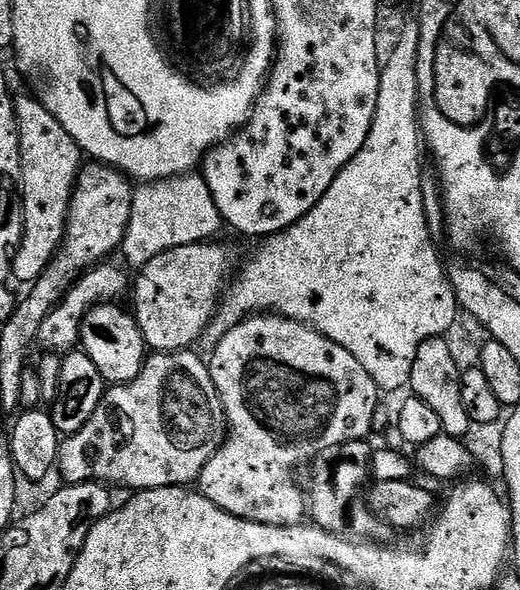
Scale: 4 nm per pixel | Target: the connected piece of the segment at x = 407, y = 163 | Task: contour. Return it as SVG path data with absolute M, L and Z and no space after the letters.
M409 18L409 21L402 23L400 25L400 32L399 32L399 40L396 43L396 49L392 52L392 57L388 61L387 66L383 66L381 68L381 77L379 78L379 102L375 106L375 118L371 122L371 130L367 134L367 142L363 142L363 146L359 150L359 154L355 154L355 158L351 158L351 162L347 162L347 166L345 169L342 170L341 173L335 178L335 182L331 182L331 186L328 188L327 191L323 194L323 198L314 206L310 212L303 217L302 220L299 222L295 222L290 226L290 228L285 228L282 232L278 232L276 236L268 237L264 241L265 244L262 246L261 249L258 250L257 253L254 254L253 257L250 258L249 261L246 262L245 265L241 268L241 273L237 276L237 281L234 282L233 285L230 283L228 287L224 289L223 295L218 303L216 313L213 317L213 320L209 324L208 328L205 329L205 335L203 337L204 343L209 343L209 346L216 346L224 338L225 335L227 335L233 327L235 327L237 324L242 324L244 320L249 319L250 316L255 316L258 314L272 314L274 316L282 316L283 318L287 318L288 320L294 320L295 322L299 324L305 324L308 328L313 328L318 332L319 334L323 334L326 336L327 339L329 339L331 342L335 342L339 346L343 346L343 350L347 350L350 352L351 355L353 355L355 358L359 358L359 366L363 366L363 370L367 370L367 374L371 374L371 378L374 382L376 382L378 389L382 393L385 392L397 392L402 387L403 389L408 385L409 383L409 375L411 374L411 366L415 362L415 354L419 354L419 346L423 342L427 342L431 338L435 338L436 336L444 337L445 333L447 332L448 328L452 326L454 322L456 322L457 318L459 317L459 307L457 304L456 296L453 293L453 288L449 284L449 277L447 275L447 268L446 265L441 265L441 256L439 253L437 253L438 246L435 243L435 239L433 236L428 232L428 224L427 224L427 218L424 216L424 206L423 206L423 193L420 190L420 180L421 180L421 174L423 171L423 165L421 165L421 152L423 156L423 137L421 134L421 130L419 127L419 97L418 97L418 90L419 90L419 78L417 74L417 62L419 60L419 22L416 18Z

